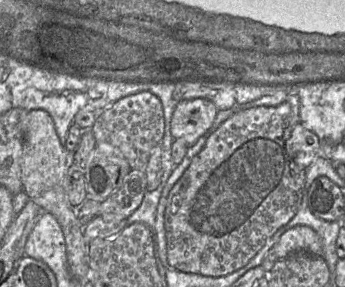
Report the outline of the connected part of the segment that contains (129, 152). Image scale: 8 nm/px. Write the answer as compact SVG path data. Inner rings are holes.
M150 92L126 96L97 113L91 132L96 143L107 143L117 148L133 170L145 171L153 149L164 133L163 108L160 100Z

